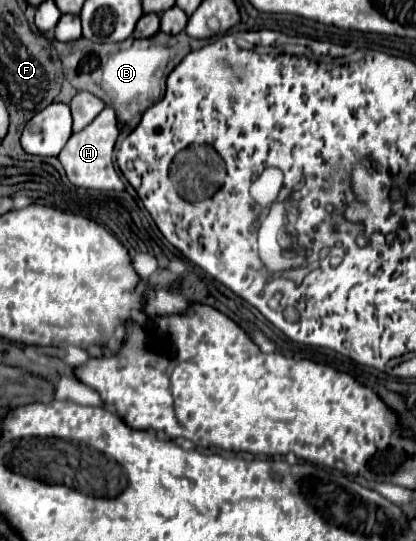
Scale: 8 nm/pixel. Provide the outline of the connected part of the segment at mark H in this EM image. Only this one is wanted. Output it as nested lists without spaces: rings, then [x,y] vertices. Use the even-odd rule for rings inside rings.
[[[104,108],[90,126],[86,126],[82,132],[72,134],[66,146],[62,148],[58,160],[62,162],[68,180],[76,188],[84,188],[84,190],[124,190],[124,182],[116,174],[112,164],[112,150],[116,140],[118,140],[116,114],[112,108]]]

